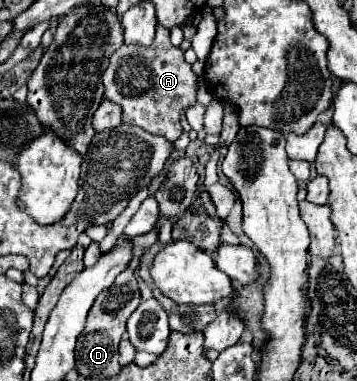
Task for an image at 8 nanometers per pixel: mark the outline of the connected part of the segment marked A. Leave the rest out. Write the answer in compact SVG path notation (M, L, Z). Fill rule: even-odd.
M157 26L155 42L149 48L131 48L131 60L115 60L113 54L109 68L103 74L105 98L123 108L123 122L139 126L151 134L163 134L171 142L175 142L183 132L179 124L181 112L195 104L195 80L197 76L193 74L191 64L185 62L183 50L171 44L169 30L163 26Z

